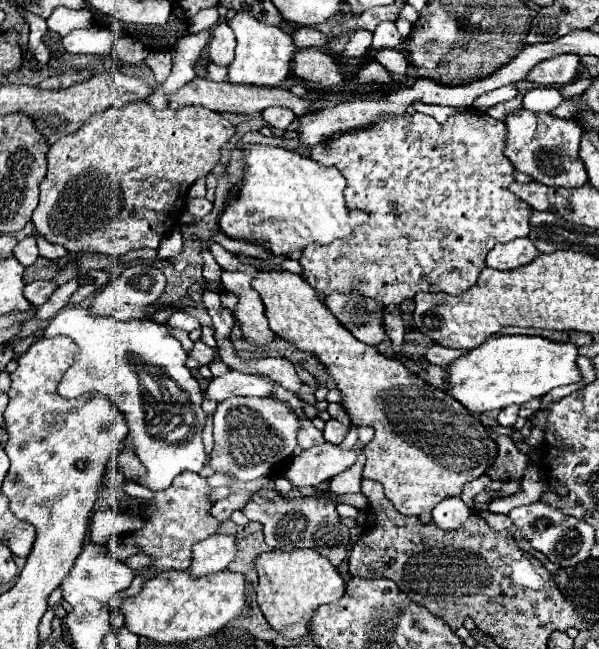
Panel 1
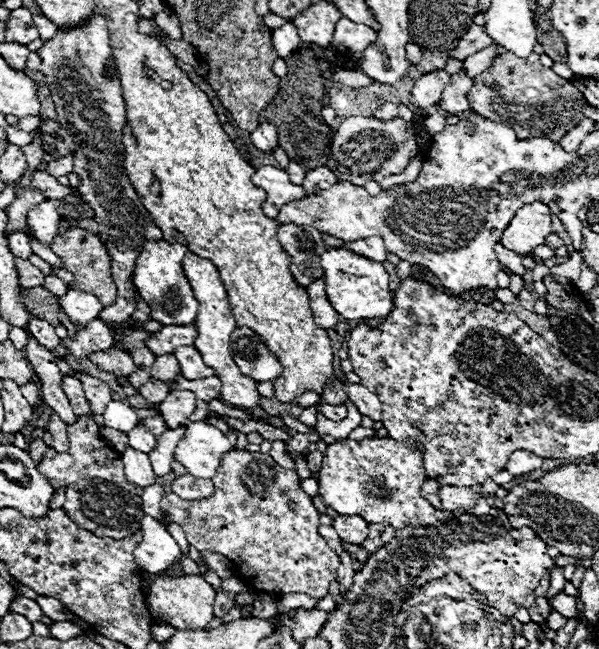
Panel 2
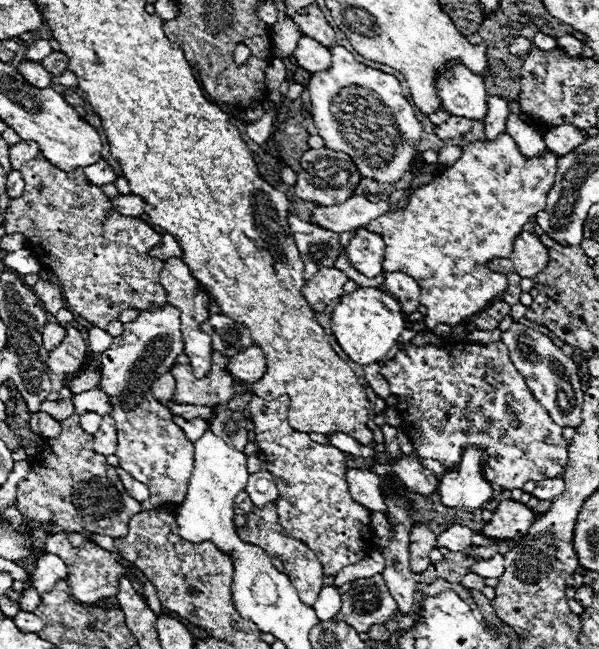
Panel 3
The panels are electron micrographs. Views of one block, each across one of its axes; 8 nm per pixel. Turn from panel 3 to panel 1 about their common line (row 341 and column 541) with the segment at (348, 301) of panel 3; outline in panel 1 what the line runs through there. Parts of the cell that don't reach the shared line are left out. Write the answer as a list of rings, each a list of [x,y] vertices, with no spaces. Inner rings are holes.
[[[522,334],[494,336],[448,366],[448,394],[472,414],[502,410],[510,404],[524,404],[532,398],[542,398],[556,386],[582,382],[576,358],[578,346],[572,342],[552,342],[548,338]]]

